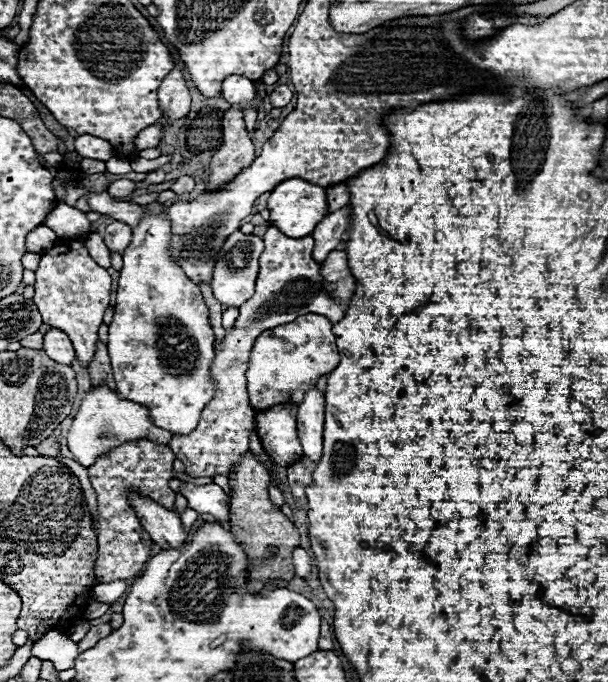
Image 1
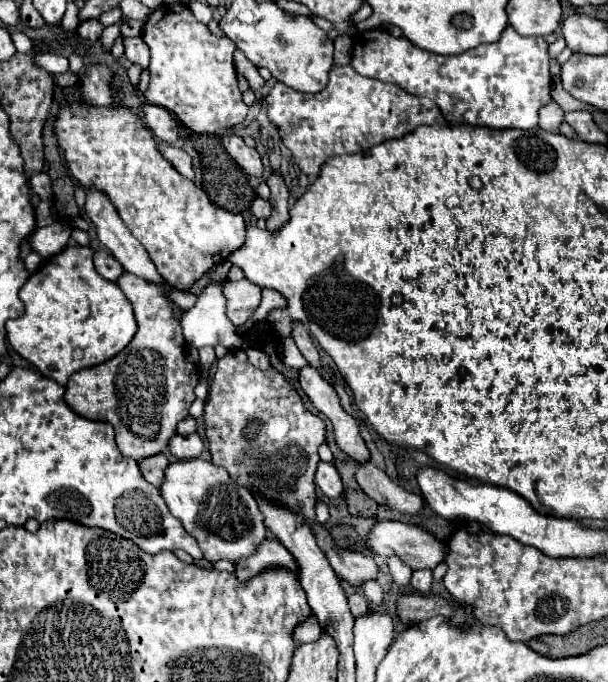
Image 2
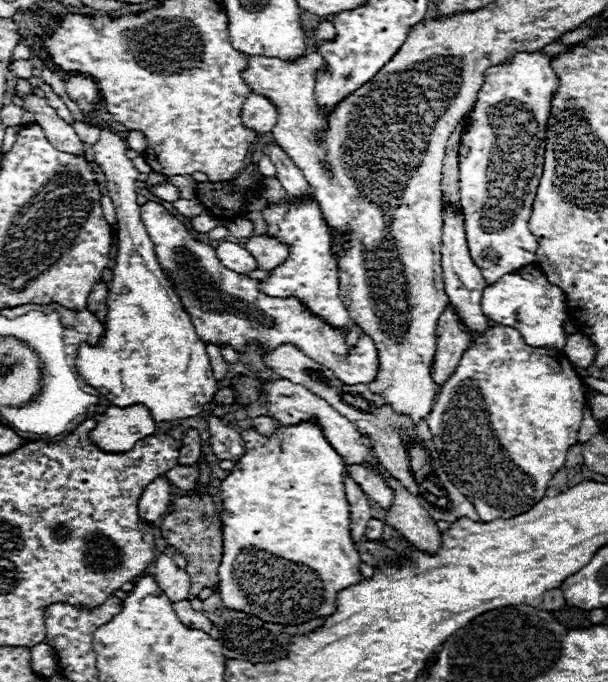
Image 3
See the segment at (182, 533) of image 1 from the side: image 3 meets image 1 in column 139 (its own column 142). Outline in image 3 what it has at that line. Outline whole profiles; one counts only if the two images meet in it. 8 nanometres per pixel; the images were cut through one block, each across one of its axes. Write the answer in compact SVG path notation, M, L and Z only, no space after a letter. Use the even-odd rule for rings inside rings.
M158 476L152 484L148 484L138 502L140 516L146 518L148 522L156 522L170 506L170 490L172 484L168 482L166 476Z

